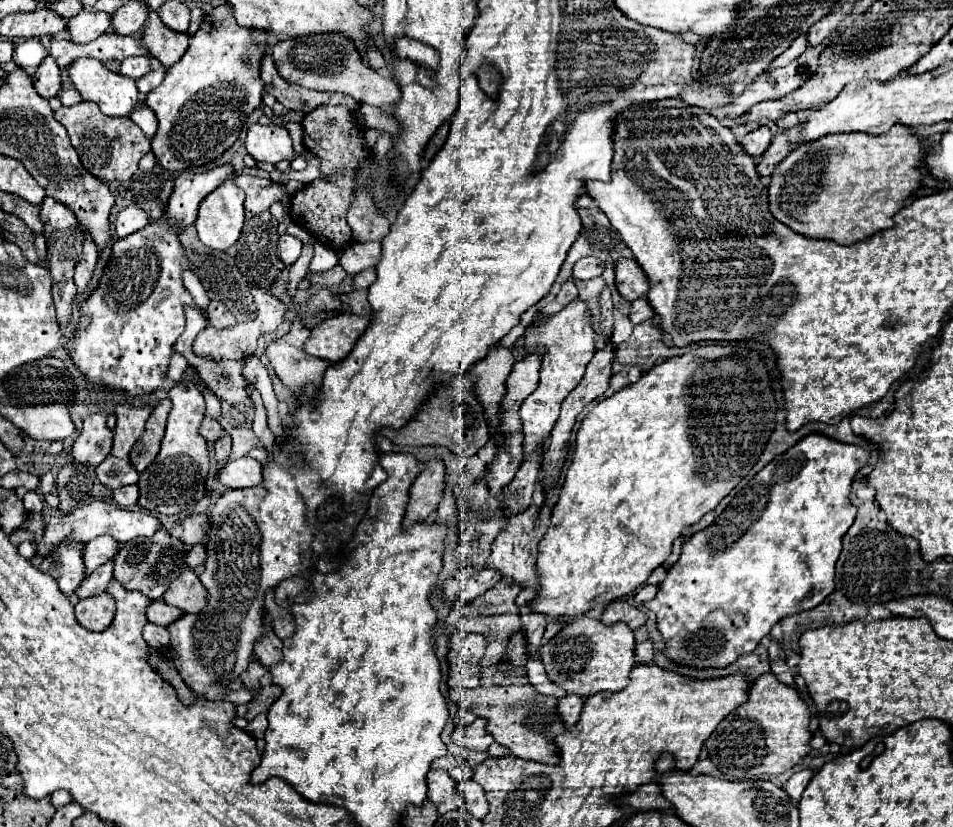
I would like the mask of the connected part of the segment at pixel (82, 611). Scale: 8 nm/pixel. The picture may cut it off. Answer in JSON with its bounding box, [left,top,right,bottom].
[76,592,116,632]

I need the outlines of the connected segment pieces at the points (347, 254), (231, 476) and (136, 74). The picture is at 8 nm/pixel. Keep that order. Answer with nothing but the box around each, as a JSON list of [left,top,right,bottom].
[[340,242,382,274],[220,456,262,488],[120,56,150,80]]

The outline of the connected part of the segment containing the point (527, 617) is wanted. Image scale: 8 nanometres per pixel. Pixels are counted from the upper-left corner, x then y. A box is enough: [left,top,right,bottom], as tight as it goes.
[520,602,546,656]

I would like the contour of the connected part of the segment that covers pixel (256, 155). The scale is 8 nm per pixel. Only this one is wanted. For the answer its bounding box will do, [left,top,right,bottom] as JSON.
[244,124,296,164]

